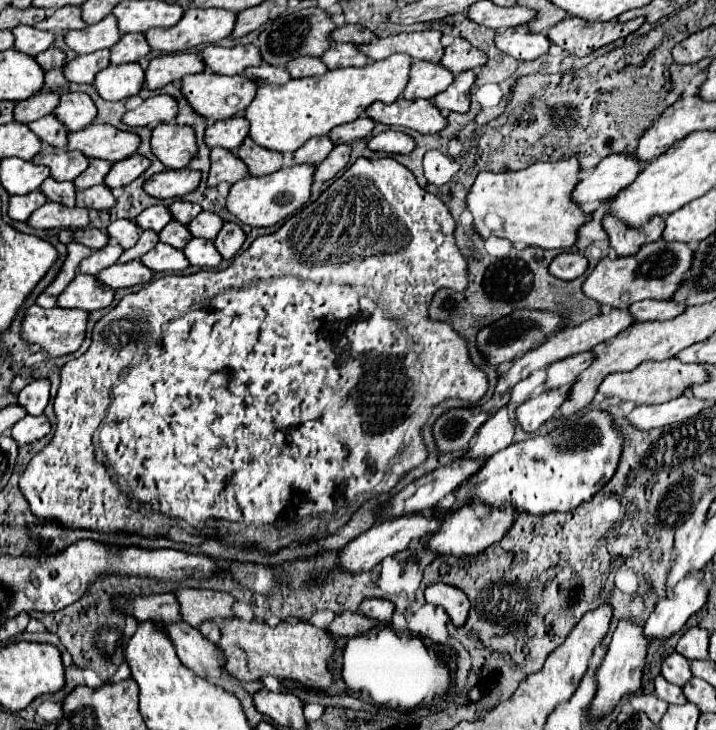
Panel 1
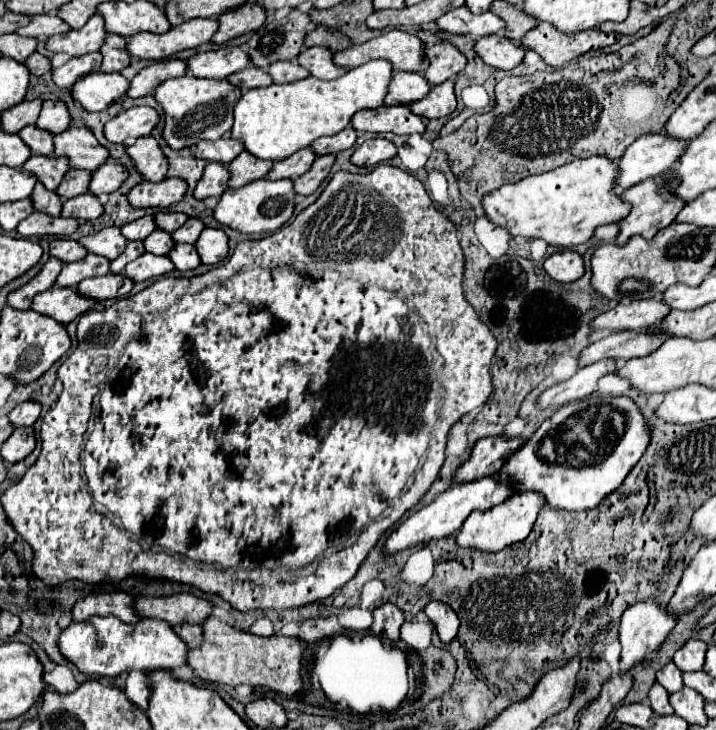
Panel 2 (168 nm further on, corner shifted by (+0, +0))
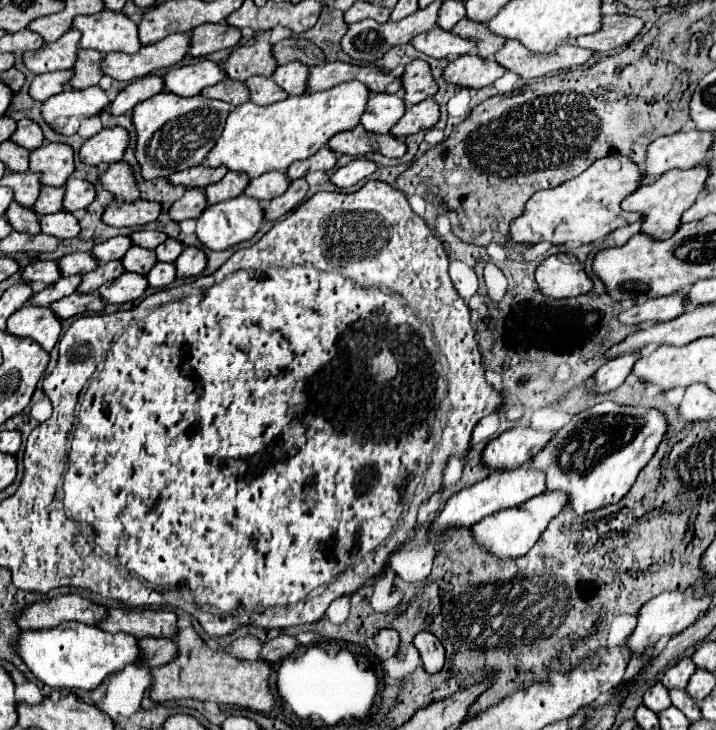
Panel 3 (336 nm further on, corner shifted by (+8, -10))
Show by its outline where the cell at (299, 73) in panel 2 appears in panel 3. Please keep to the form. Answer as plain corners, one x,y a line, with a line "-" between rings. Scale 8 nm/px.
254,76
250,80
244,82
248,92
250,92
250,100
258,106
266,106
266,104
274,104
280,100
286,100
286,92
282,92
282,88
276,88
272,78
264,78
264,76

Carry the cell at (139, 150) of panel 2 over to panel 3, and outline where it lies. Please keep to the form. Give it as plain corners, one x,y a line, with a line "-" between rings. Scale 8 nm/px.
118,162
118,164
110,164
108,170
100,172
100,182
102,186
116,198
122,202
134,202
138,200
140,192
138,186
134,182
132,170
126,162

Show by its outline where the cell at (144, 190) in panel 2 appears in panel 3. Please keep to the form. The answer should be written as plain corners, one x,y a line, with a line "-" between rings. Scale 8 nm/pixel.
112,200
108,208
102,214
102,222
108,226
144,226
158,218
160,204
146,202
146,200
134,200
130,204
118,204
118,200

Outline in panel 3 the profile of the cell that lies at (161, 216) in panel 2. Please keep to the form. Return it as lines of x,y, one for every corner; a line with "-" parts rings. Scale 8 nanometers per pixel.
140,230
140,232
130,234
130,240
134,246
142,246
142,248
150,248
150,250
154,250
166,238
168,236
164,232
152,232
152,230

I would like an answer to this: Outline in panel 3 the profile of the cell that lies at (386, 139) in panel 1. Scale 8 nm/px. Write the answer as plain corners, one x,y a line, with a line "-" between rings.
352,160
334,172
330,176
330,182
338,188
350,188
360,180
368,178
374,170
376,170
376,164
372,160

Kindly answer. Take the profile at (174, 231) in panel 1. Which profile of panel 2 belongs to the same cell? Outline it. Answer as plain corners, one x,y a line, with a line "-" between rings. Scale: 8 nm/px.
156,228
156,230
144,240
144,248
146,248
146,252
152,252
152,254
164,254
164,256
166,256
166,254
174,248
172,234
166,232
166,230

